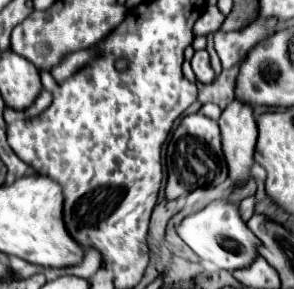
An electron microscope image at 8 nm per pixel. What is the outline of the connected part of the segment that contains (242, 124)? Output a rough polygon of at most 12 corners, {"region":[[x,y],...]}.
{"region":[[242,100],[218,124],[228,172],[250,178],[258,136],[254,110]]}

